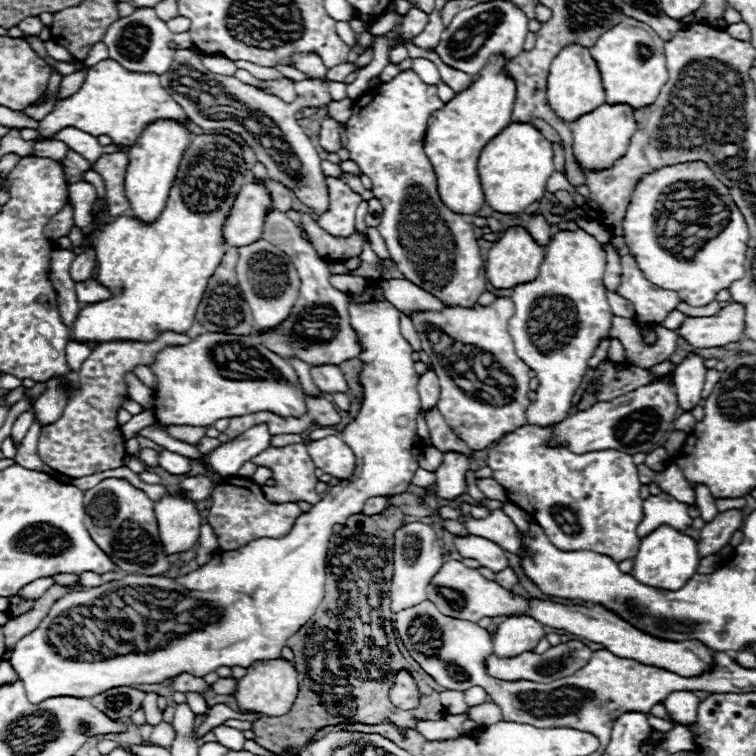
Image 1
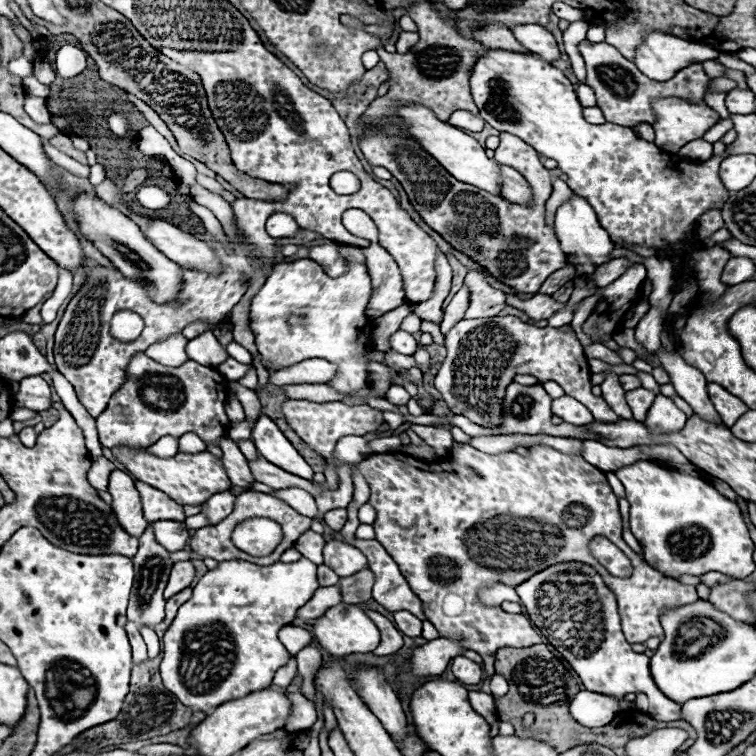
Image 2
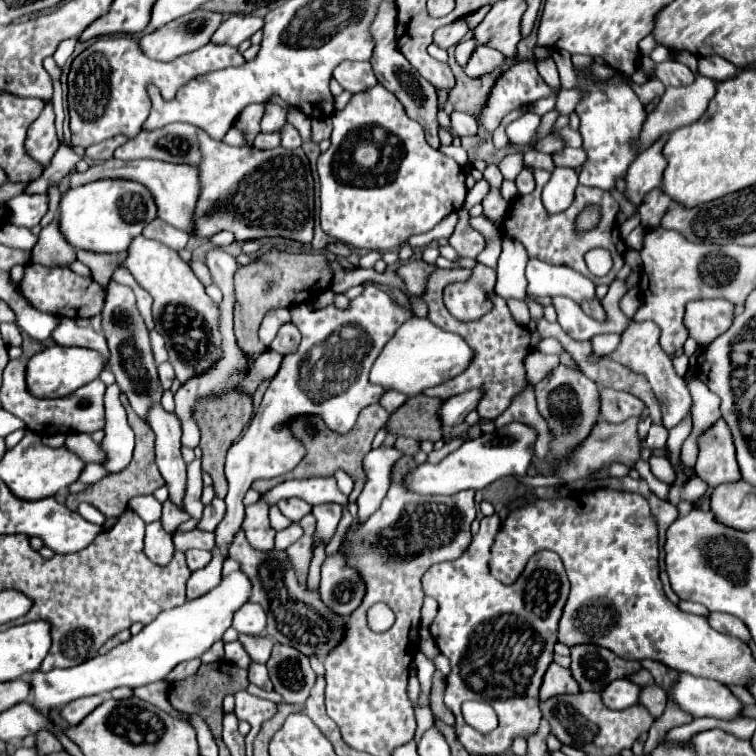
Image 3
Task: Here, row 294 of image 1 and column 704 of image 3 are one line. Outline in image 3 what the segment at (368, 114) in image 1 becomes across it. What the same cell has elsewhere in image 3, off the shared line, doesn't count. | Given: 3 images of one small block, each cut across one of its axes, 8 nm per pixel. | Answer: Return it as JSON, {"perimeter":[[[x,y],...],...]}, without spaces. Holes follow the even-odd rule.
{"perimeter":[[[718,420],[710,430],[700,436],[700,454],[696,462],[696,474],[716,488],[724,482],[738,482],[740,470],[732,444],[732,434],[724,420]]]}

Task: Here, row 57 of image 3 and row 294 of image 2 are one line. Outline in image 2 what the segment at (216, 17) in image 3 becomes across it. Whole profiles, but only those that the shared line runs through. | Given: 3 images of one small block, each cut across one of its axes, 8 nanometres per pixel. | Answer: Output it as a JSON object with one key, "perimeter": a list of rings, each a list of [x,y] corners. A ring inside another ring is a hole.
{"perimeter":[[[80,194],[78,200],[74,202],[72,212],[80,224],[82,236],[86,236],[86,240],[94,242],[96,248],[106,258],[112,260],[112,264],[118,272],[122,272],[126,278],[130,278],[134,282],[142,282],[144,286],[148,286],[150,298],[158,304],[170,304],[176,300],[176,296],[180,294],[180,288],[184,284],[180,266],[176,262],[172,262],[170,258],[166,258],[156,246],[152,246],[148,242],[148,238],[144,238],[140,228],[130,218],[126,218],[122,212],[104,204],[102,200],[98,200],[92,194]]]}

